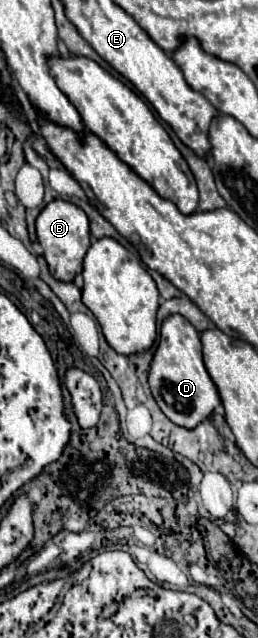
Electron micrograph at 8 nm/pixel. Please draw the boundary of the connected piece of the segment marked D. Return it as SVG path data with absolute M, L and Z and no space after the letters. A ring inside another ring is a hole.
M178 314L168 316L160 328L160 342L152 358L148 382L160 410L170 422L182 428L196 428L198 424L202 424L202 420L210 418L216 406L222 404L218 388L204 366L200 334L184 316Z

